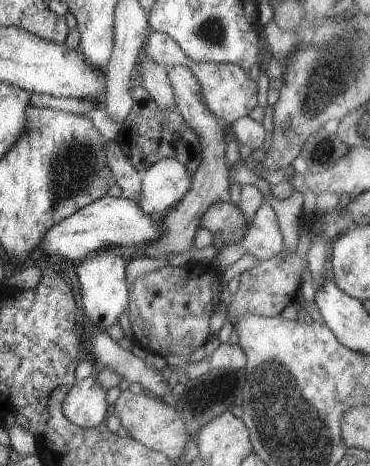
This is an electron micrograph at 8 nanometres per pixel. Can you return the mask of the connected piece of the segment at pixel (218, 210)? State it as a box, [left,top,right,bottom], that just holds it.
[201,202,249,247]

